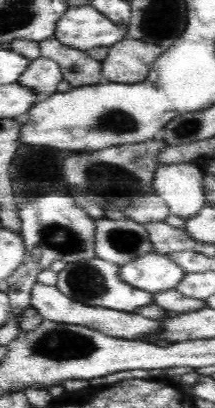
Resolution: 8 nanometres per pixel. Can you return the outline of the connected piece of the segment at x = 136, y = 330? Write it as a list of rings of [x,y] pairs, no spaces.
[[[35,282],[33,290],[31,290],[31,306],[41,315],[42,320],[51,320],[53,322],[61,322],[62,324],[80,324],[87,326],[93,330],[98,330],[122,339],[143,338],[143,336],[153,336],[159,328],[161,321],[145,317],[141,312],[130,313],[127,311],[105,308],[103,306],[81,304],[81,301],[75,301],[71,297],[67,297],[56,285],[41,284]]]

